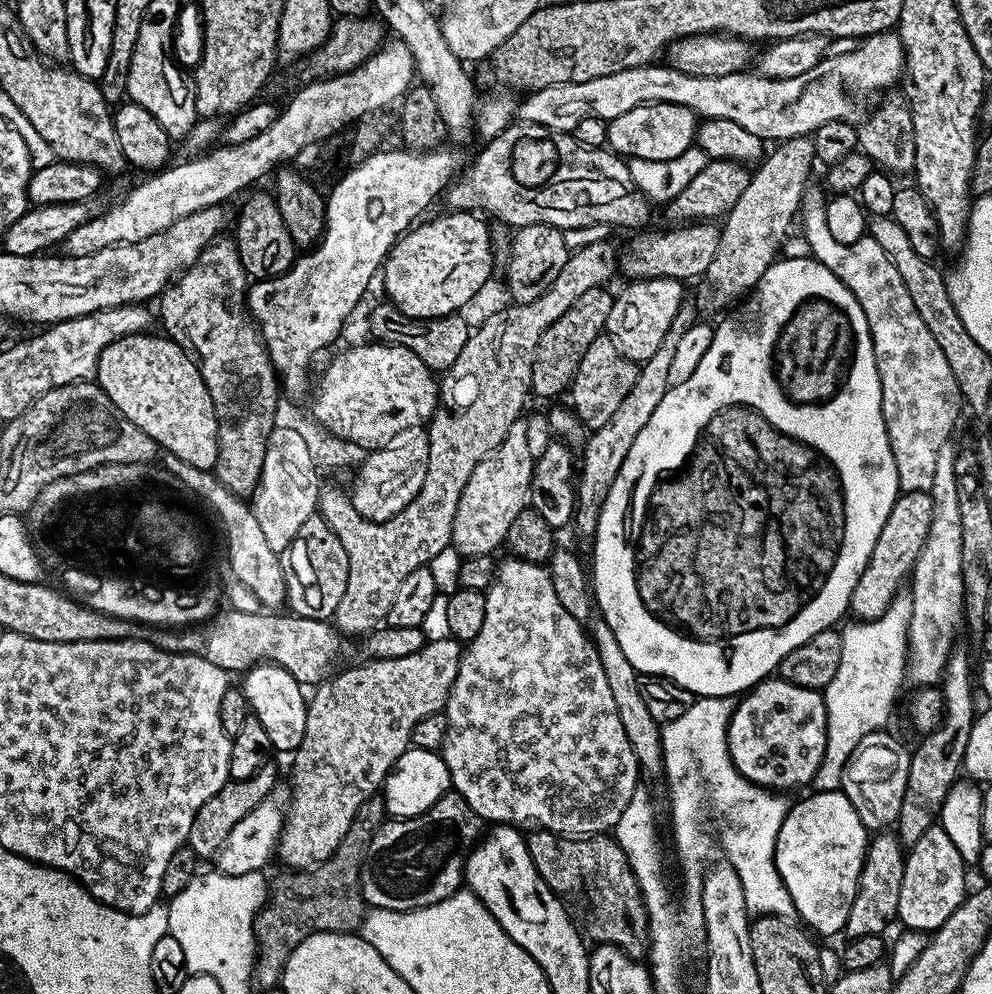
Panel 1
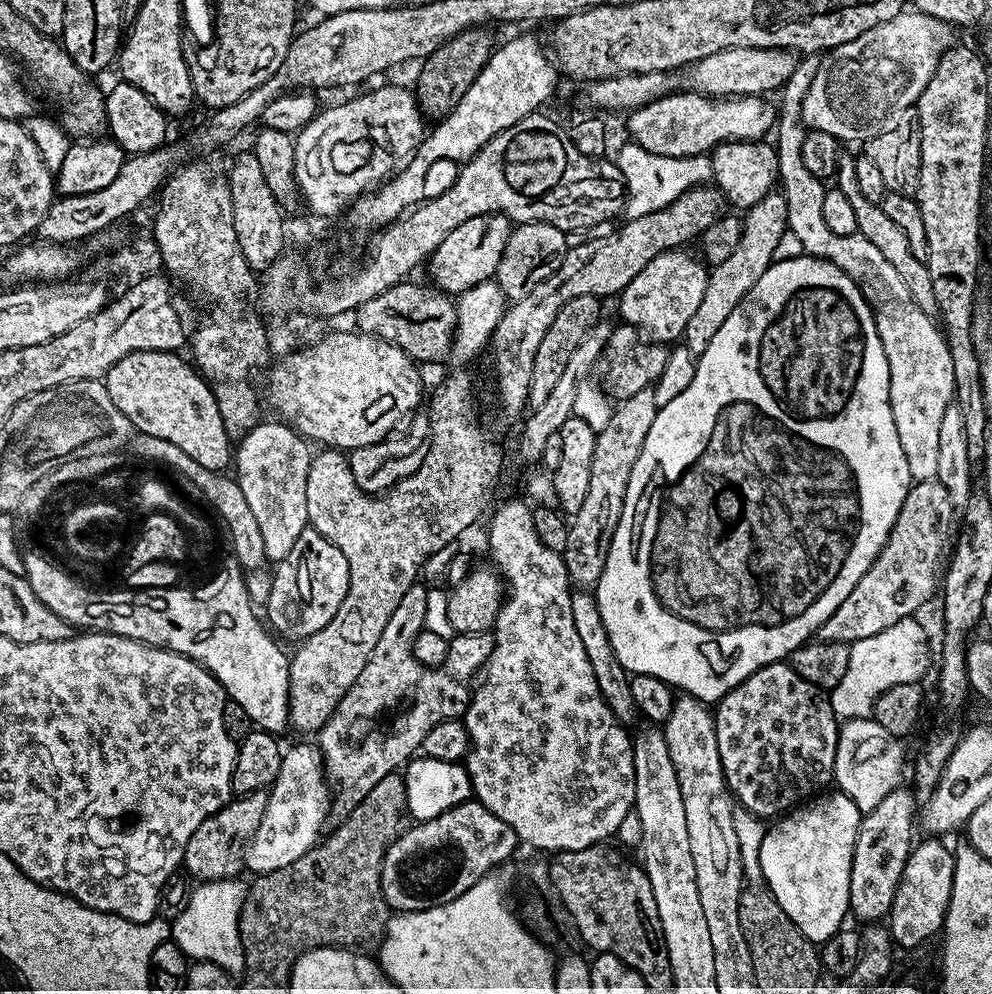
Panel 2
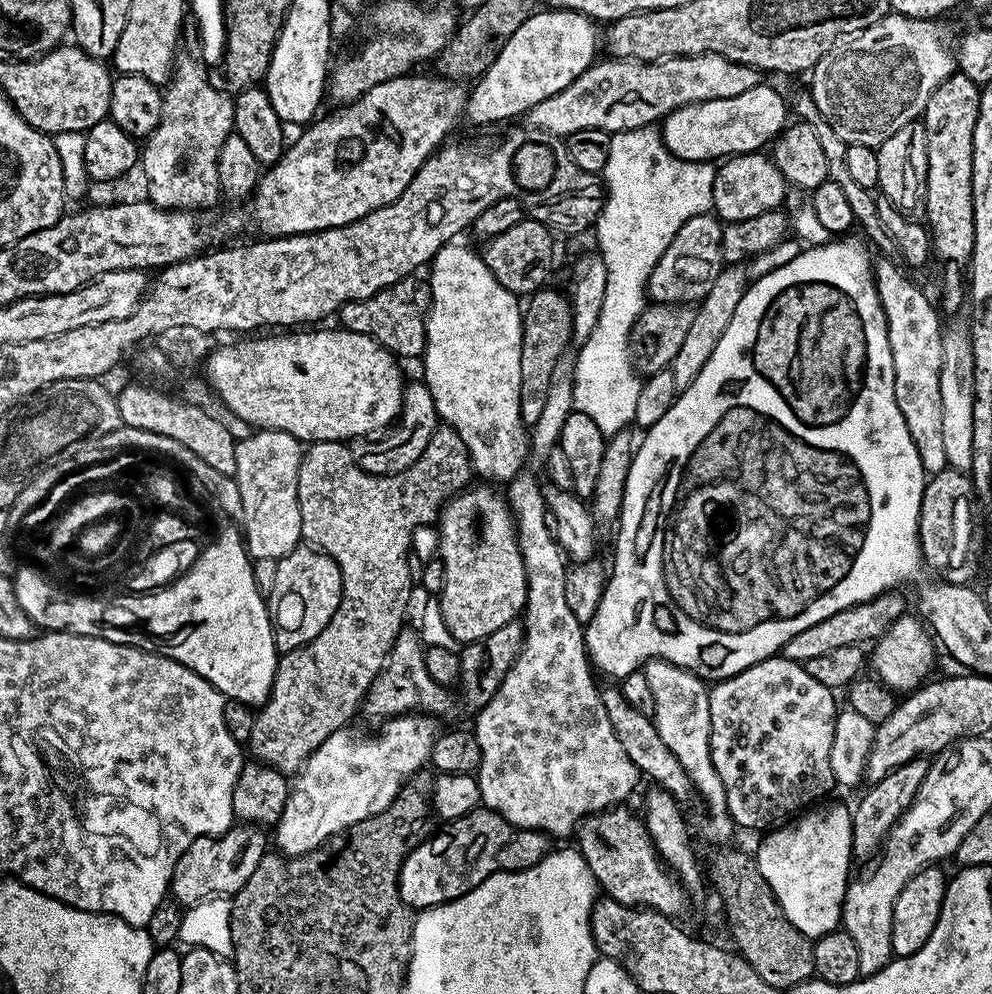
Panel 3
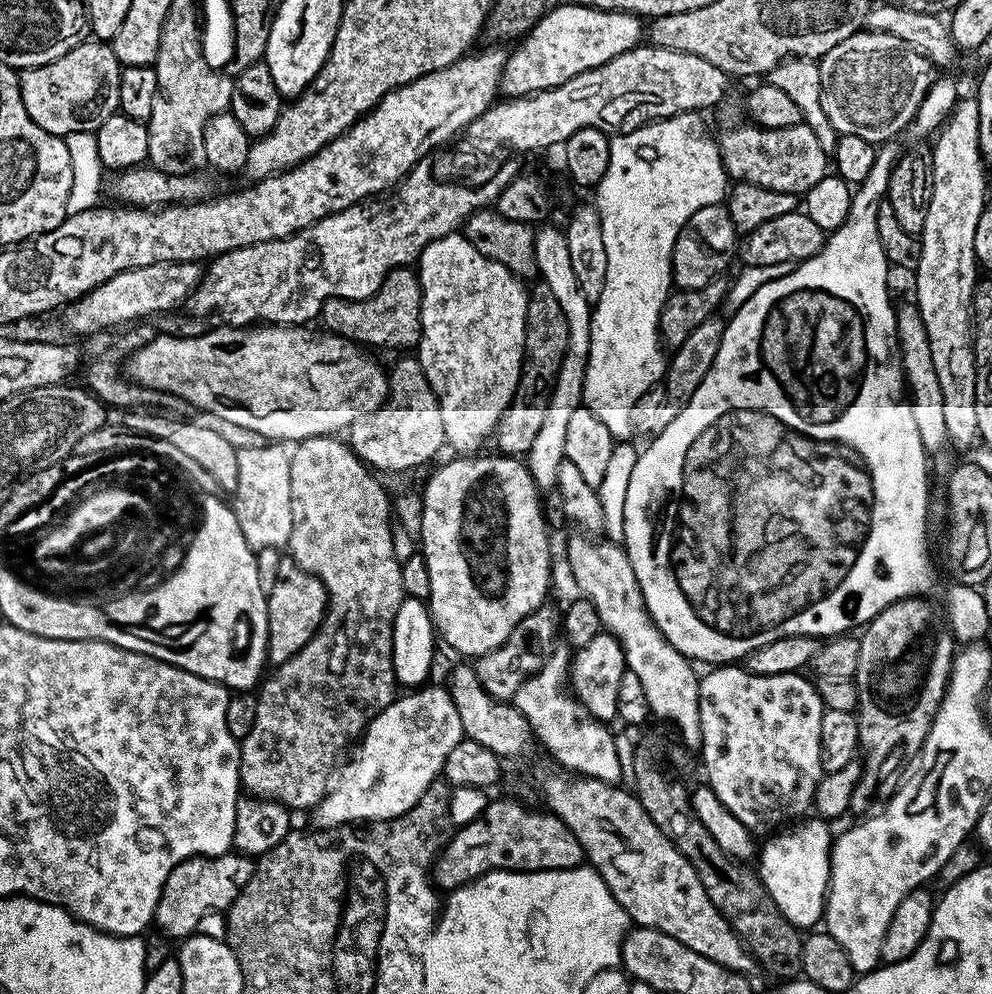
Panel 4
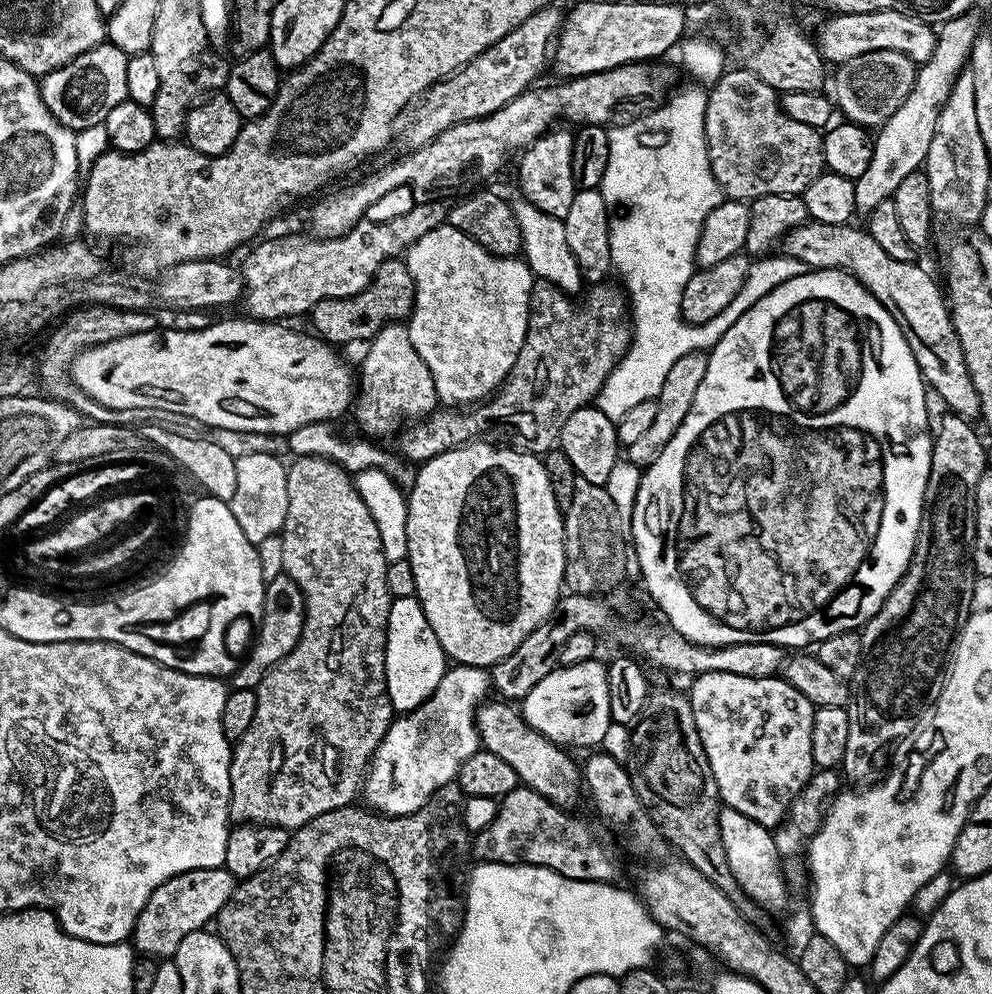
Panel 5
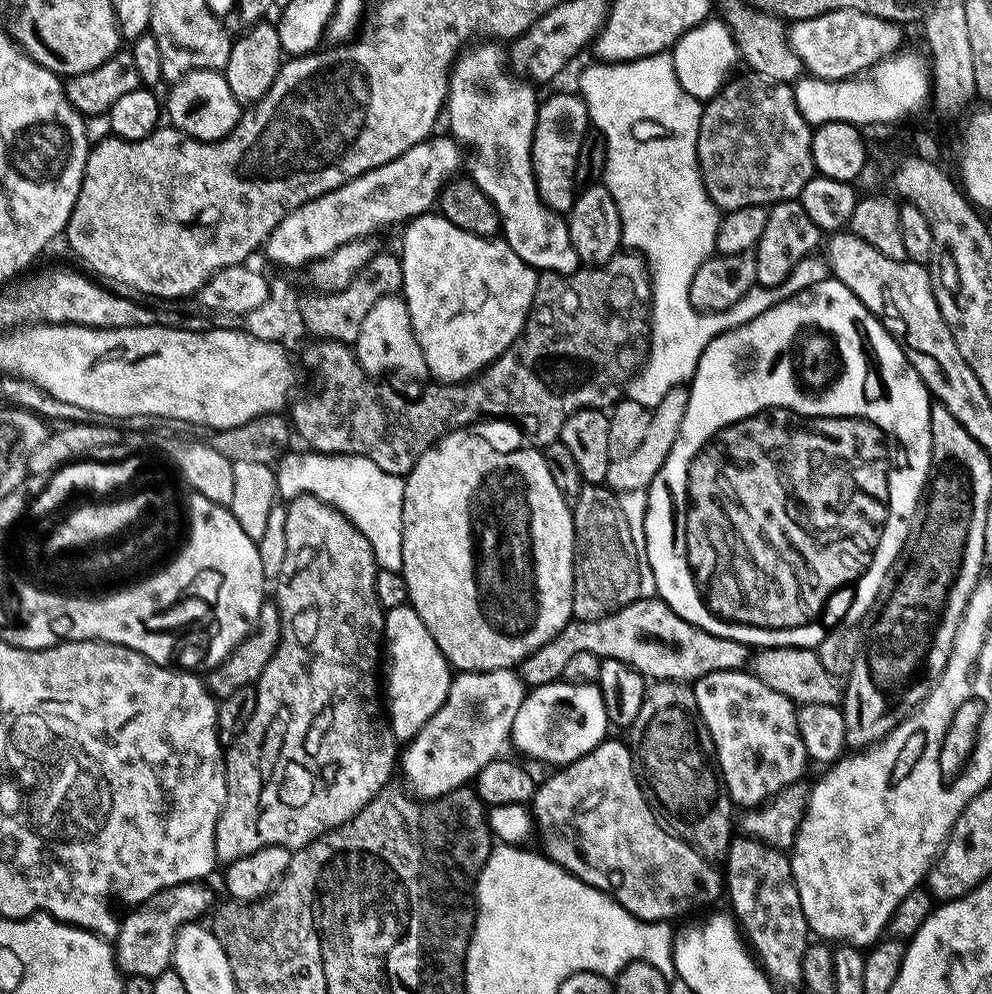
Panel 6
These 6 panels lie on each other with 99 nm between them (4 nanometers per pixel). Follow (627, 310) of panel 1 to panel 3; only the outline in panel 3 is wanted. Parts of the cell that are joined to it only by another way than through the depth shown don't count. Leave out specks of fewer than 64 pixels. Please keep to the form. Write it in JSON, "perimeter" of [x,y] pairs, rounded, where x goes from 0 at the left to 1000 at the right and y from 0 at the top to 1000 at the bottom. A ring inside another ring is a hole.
{"perimeter":[[[721,216],[701,217],[691,223],[671,247],[653,281],[652,297],[663,306],[698,306],[716,296],[730,264],[730,231]]]}

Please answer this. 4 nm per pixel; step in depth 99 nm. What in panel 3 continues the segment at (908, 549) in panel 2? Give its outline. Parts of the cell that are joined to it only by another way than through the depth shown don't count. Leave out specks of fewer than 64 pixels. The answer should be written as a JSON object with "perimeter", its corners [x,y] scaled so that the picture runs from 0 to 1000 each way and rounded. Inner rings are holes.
{"perimeter":[[[953,471],[931,488],[927,505],[927,558],[930,566],[944,575],[949,585],[975,585],[972,566],[980,555],[980,507],[982,496],[979,482],[971,475]],[[903,594],[890,596],[889,599],[883,600],[871,608],[864,608],[863,611],[855,612],[852,616],[837,618],[837,622],[829,622],[829,626],[821,626],[821,630],[808,634],[808,638],[800,638],[800,642],[796,642],[796,646],[790,648],[789,659],[796,664],[813,666],[817,662],[826,662],[828,658],[842,654],[844,650],[878,649],[887,643],[888,638],[906,620],[912,619],[913,612],[911,612],[911,604],[906,600],[907,598]]]}

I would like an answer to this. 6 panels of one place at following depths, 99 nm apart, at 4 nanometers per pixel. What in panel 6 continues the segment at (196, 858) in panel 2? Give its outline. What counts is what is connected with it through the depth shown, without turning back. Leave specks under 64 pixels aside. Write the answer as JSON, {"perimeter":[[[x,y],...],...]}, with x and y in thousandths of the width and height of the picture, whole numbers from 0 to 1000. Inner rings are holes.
{"perimeter":[[[193,885],[186,889],[176,889],[159,895],[159,899],[138,909],[122,925],[121,935],[115,944],[115,957],[117,972],[126,983],[156,984],[173,974],[175,948],[179,936],[189,930],[199,929],[203,925],[202,921],[210,912],[211,914],[215,912],[214,897],[208,890],[209,888]]]}

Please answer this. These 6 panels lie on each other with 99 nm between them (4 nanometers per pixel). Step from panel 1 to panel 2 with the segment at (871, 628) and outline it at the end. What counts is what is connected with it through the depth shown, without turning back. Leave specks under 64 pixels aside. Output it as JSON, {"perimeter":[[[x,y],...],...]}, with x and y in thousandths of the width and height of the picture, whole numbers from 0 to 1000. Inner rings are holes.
{"perimeter":[[[922,619],[909,622],[909,626],[901,626],[889,634],[889,638],[881,638],[881,642],[869,642],[862,644],[857,650],[857,670],[849,686],[837,694],[839,713],[844,725],[873,724],[879,720],[883,704],[890,696],[897,694],[897,690],[909,690],[910,688],[927,688],[930,680],[934,678],[935,671],[942,668],[942,652],[935,649],[935,636],[923,625]]]}

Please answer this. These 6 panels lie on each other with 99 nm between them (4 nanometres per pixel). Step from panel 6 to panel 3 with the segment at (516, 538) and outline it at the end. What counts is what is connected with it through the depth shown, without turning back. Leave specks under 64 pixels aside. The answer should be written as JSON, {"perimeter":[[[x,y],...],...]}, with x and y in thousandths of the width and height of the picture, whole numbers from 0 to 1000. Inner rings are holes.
{"perimeter":[[[481,486],[479,489],[473,489],[468,494],[463,495],[461,499],[456,500],[448,509],[448,514],[444,516],[442,524],[442,534],[444,539],[442,563],[448,568],[448,589],[442,598],[444,605],[444,613],[446,614],[446,622],[450,622],[450,630],[454,634],[454,638],[458,638],[458,642],[462,646],[471,646],[474,644],[485,644],[490,642],[490,638],[498,638],[498,634],[506,634],[506,630],[510,630],[514,625],[521,623],[527,617],[528,607],[532,605],[532,578],[530,577],[530,569],[528,562],[524,556],[524,550],[520,544],[520,524],[517,520],[516,513],[512,509],[512,504],[507,498],[504,499],[491,486]]]}

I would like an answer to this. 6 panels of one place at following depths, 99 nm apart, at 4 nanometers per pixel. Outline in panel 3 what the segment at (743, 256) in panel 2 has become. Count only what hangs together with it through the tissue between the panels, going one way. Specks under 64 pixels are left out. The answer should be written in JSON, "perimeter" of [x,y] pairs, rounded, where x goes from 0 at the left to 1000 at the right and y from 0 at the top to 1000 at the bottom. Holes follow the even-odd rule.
{"perimeter":[[[746,268],[727,270],[720,288],[716,288],[716,296],[712,296],[710,301],[701,307],[700,324],[696,327],[696,333],[692,335],[692,341],[688,344],[683,356],[679,356],[675,371],[679,376],[682,391],[689,392],[697,388],[700,380],[704,380],[704,375],[708,373],[708,368],[712,368],[716,356],[720,356],[720,348],[724,348],[728,336],[732,336],[732,328],[736,328],[736,320],[740,320],[740,312],[744,312],[744,304],[748,304],[750,291],[756,285],[756,278],[753,278],[750,272]]]}

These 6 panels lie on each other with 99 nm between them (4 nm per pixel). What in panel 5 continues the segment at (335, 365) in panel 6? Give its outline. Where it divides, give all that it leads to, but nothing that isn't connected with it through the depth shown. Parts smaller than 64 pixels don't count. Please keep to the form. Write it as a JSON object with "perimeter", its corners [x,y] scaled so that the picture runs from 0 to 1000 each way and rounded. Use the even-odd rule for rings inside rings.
{"perimeter":[[[541,281],[534,296],[530,340],[512,379],[491,402],[471,412],[448,408],[412,426],[415,428],[402,436],[402,458],[422,469],[450,453],[469,450],[499,427],[513,427],[532,446],[531,454],[553,454],[564,444],[571,421],[600,403],[611,380],[637,345],[635,307],[628,289],[621,284],[599,286],[592,296],[593,303],[580,310],[572,295],[554,283]]]}

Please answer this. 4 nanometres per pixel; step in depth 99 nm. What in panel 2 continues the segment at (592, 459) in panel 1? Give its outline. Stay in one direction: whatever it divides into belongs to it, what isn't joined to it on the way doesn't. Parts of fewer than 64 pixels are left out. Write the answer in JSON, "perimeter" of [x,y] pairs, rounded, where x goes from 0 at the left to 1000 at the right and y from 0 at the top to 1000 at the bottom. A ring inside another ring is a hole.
{"perimeter":[[[659,389],[643,392],[643,396],[624,403],[620,409],[618,414],[616,411],[615,418],[601,436],[598,464],[595,465],[595,489],[591,492],[587,513],[583,513],[583,517],[576,520],[571,553],[567,557],[574,585],[585,594],[593,594],[600,590],[611,569],[611,557],[615,553],[627,505],[631,501],[635,473],[639,473],[639,465],[643,465],[643,457],[647,457],[647,445],[651,445],[655,429],[659,429],[662,411],[659,404]]]}

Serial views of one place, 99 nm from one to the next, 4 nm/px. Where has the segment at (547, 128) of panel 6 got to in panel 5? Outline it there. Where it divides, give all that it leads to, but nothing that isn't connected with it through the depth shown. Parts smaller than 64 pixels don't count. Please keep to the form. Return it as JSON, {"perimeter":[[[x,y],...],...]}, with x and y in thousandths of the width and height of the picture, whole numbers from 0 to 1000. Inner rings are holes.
{"perimeter":[[[560,127],[547,133],[539,143],[523,154],[524,160],[524,193],[530,203],[534,203],[542,211],[569,221],[575,212],[575,203],[579,203],[579,195],[583,192],[579,183],[577,170],[577,152],[579,136],[572,128]]]}

